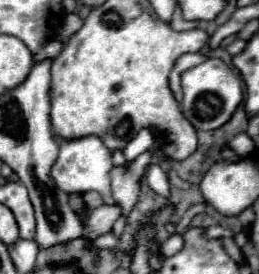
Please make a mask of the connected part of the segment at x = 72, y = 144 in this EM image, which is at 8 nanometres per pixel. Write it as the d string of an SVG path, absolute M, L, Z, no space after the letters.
M86 135L86 137L78 137L78 139L58 137L58 145L60 145L60 155L58 155L58 159L50 171L56 185L64 193L98 191L106 205L114 205L114 199L110 195L110 169L114 167L110 149L96 135Z

